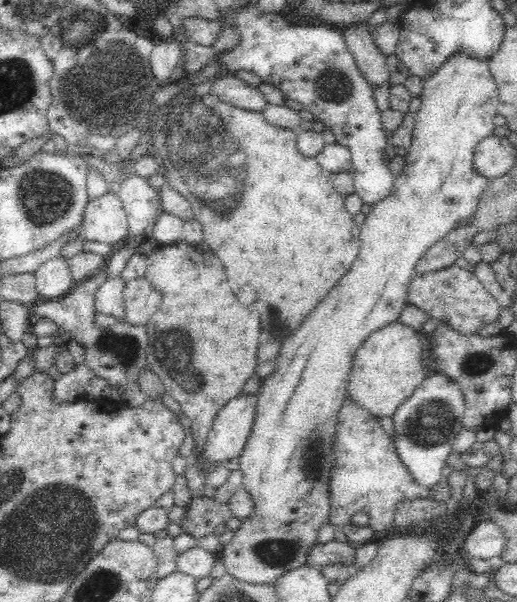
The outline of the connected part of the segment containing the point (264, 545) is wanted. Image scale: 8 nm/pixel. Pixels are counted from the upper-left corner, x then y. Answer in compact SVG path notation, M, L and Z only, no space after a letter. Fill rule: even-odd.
M462 50L453 52L447 60L439 67L437 72L433 73L429 78L424 79L423 92L420 95L422 103L420 109L415 113L416 123L415 130L412 132L412 143L408 153L404 156L406 160L405 170L403 174L398 175L394 182L394 191L391 196L385 198L384 201L378 202L367 208L366 220L360 226L360 241L361 246L352 264L350 271L341 278L341 280L329 291L329 294L305 317L301 326L293 334L290 334L285 340L281 341L279 358L276 362L274 372L262 381L261 389L259 389L259 400L257 400L257 414L253 424L253 430L249 440L246 443L245 449L239 456L238 470L243 474L241 486L249 491L254 502L255 512L251 518L243 521L241 528L234 532L234 537L229 544L222 545L218 553L218 559L223 562L226 572L233 578L246 583L268 584L271 585L277 582L277 579L284 572L292 571L294 568L305 565L307 554L311 550L313 544L317 544L318 531L321 526L329 522L329 478L331 478L331 470L335 467L336 454L333 454L336 442L336 427L337 427L337 412L340 412L344 399L348 396L349 377L353 366L353 358L357 348L361 346L366 336L371 332L375 332L377 328L383 328L385 324L391 324L398 320L399 313L407 305L406 296L408 294L409 285L412 278L415 276L414 268L417 260L423 256L424 252L433 246L437 240L443 238L449 231L455 229L457 222L468 220L477 209L477 202L481 200L489 179L485 179L479 174L476 174L473 169L473 150L477 144L486 136L493 135L493 118L497 116L497 107L499 104L498 86L495 82L492 72L489 70L489 58L477 58L469 56Z

